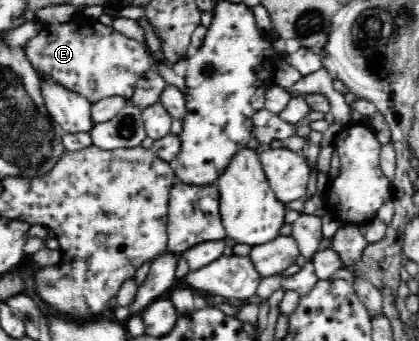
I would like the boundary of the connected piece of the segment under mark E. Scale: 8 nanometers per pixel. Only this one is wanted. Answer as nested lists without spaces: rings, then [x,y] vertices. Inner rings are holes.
[[[75,18],[66,24],[37,24],[41,30],[35,39],[30,40],[24,50],[36,71],[42,71],[58,83],[62,83],[66,89],[82,95],[90,104],[102,99],[118,96],[127,104],[135,104],[136,84],[148,70],[152,68],[152,58],[147,55],[143,44],[130,40],[119,34],[112,27],[98,23],[92,28],[83,27],[80,18]]]

